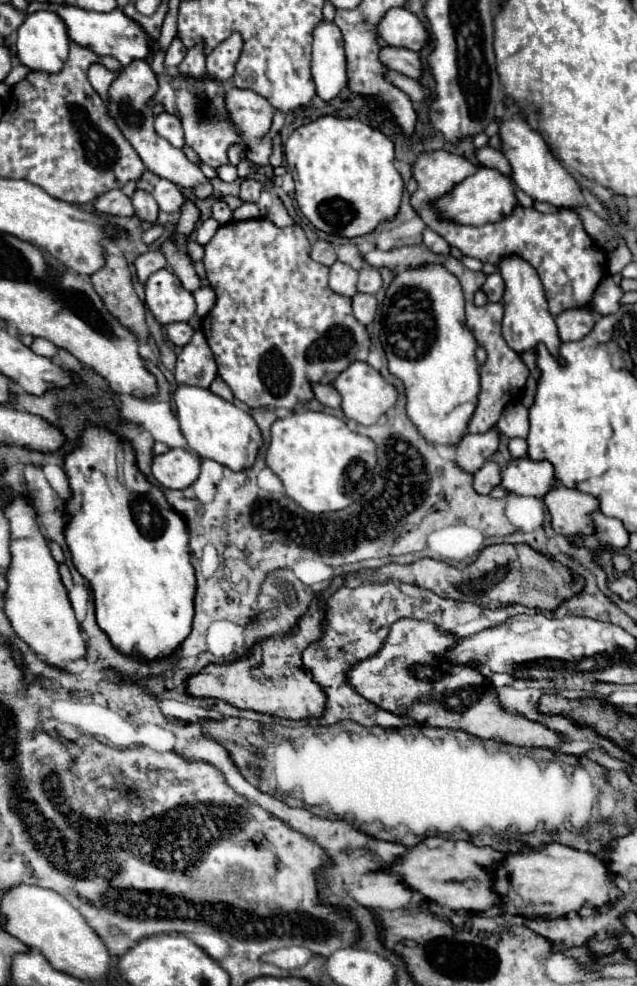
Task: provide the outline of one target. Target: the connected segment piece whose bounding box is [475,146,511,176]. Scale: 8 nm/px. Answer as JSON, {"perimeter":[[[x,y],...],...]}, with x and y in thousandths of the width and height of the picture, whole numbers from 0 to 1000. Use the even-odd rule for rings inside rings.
{"perimeter":[[[758,148],[758,150],[749,150],[746,152],[746,160],[752,162],[755,168],[765,168],[765,170],[777,170],[796,178],[802,178],[802,172],[799,172],[799,164],[796,160],[777,152],[777,150],[768,150],[768,148]]]}

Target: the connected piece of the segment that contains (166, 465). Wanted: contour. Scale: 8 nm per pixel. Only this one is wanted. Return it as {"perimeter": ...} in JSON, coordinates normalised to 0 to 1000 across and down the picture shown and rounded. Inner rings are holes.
{"perimeter":[[[287,454],[262,456],[240,465],[240,483],[268,497],[297,495],[312,483],[312,467]]]}

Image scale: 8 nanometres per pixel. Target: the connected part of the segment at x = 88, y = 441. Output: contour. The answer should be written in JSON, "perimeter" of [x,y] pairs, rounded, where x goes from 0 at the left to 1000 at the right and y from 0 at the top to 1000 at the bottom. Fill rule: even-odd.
{"perimeter":[[[133,436],[127,454],[102,465],[102,481],[115,497],[111,507],[102,511],[111,523],[102,535],[102,548],[118,576],[143,592],[155,637],[190,663],[215,665],[224,671],[268,665],[300,643],[306,625],[303,606],[309,590],[297,568],[297,538],[290,527],[262,511],[256,499],[218,479],[206,452],[187,448],[187,444],[168,436]]]}

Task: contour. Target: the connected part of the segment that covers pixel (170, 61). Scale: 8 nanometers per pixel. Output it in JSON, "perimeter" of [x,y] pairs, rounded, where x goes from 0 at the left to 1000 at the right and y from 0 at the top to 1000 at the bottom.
{"perimeter":[[[272,41],[268,43],[268,47],[265,47],[265,51],[262,51],[262,55],[259,55],[259,67],[262,69],[275,69],[275,67],[281,67],[281,63],[290,59],[290,47],[284,45],[284,41]]]}

